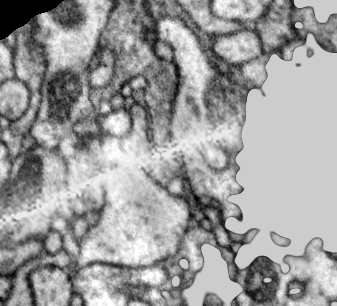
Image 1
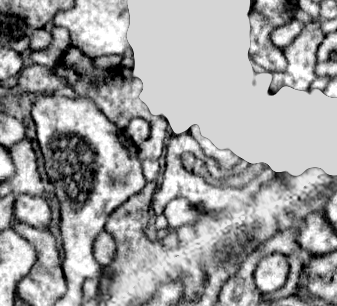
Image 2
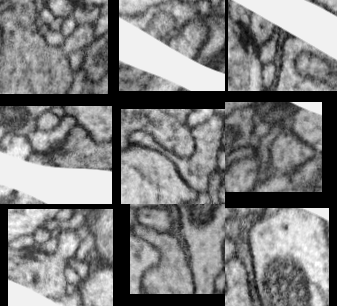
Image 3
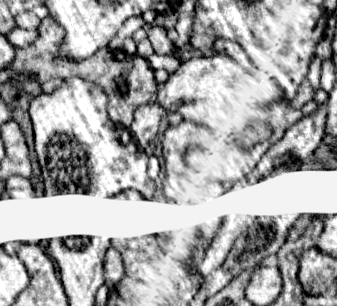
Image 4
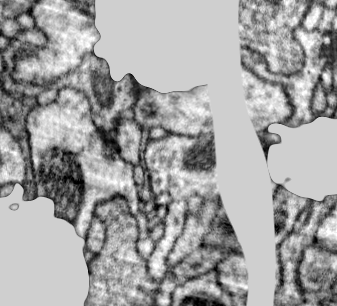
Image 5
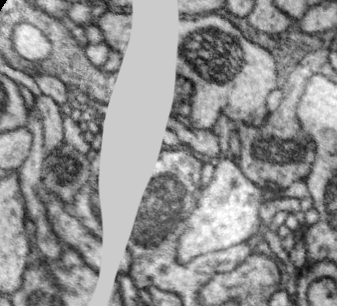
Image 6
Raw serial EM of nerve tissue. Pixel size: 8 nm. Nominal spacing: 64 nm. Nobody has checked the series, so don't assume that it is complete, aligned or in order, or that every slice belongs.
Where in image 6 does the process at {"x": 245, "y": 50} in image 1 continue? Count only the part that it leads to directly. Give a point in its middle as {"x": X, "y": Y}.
{"x": 242, "y": 4}

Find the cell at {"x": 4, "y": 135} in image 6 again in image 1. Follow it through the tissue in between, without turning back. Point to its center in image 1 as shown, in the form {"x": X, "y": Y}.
{"x": 10, "y": 99}

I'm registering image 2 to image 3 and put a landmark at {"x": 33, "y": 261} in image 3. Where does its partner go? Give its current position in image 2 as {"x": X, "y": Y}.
{"x": 122, "y": 79}

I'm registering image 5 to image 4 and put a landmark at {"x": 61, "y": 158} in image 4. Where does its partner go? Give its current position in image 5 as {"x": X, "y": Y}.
{"x": 57, "y": 168}

